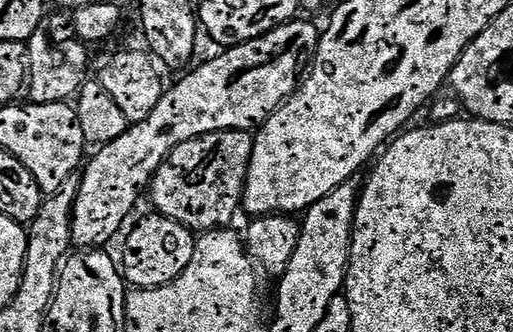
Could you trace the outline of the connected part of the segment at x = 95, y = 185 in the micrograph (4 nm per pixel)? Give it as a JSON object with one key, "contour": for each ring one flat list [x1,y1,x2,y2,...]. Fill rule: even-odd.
{"contour":[[295,20,278,26,272,32,256,40,242,42,239,46,223,49,222,54,207,60,203,66,195,65,174,87,167,89,155,110,146,122,130,124,122,136,103,145,94,159,85,163,81,171,79,192,76,196,74,210,71,212,70,241,78,248,102,248,118,233,123,233,127,225,126,217,134,210,138,197,143,197,149,187,154,173,160,164,180,144,217,130,257,131,291,98,300,85,304,67,313,59,318,50,319,27,309,26,306,22]]}

